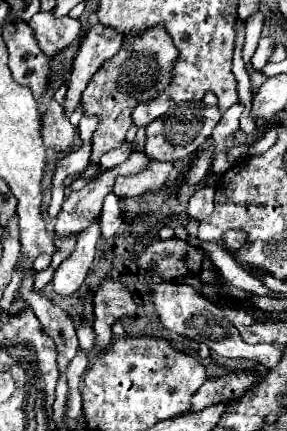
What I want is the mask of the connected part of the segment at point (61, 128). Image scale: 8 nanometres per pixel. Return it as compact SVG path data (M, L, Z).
M50 101L48 113L42 115L42 139L44 147L54 149L56 153L70 149L76 151L80 147L80 137L76 129L70 125L68 117L64 115L64 109L58 101Z

